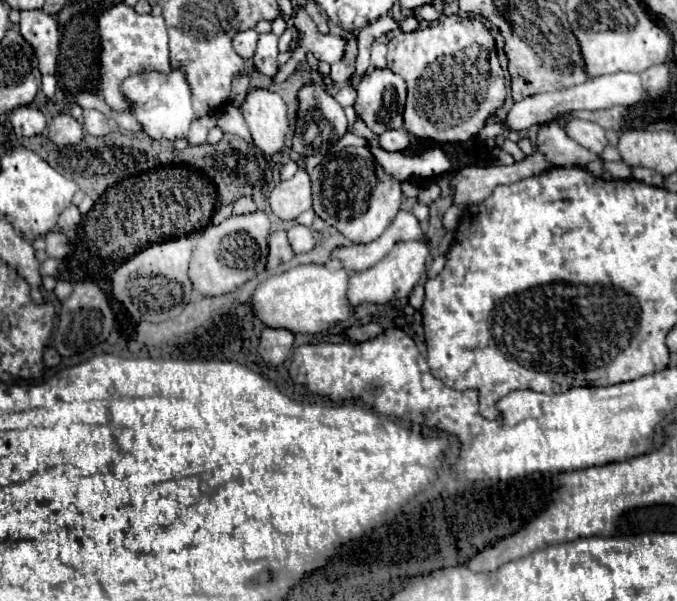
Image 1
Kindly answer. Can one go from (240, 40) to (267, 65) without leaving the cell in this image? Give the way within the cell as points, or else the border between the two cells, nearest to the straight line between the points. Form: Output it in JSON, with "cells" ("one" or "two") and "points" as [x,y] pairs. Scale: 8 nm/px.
{"cells":"two","points":[[250,63],[250,61],[254,58],[254,55],[256,54],[257,42],[259,41],[260,34]]}

